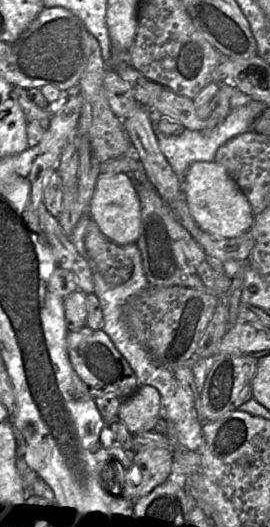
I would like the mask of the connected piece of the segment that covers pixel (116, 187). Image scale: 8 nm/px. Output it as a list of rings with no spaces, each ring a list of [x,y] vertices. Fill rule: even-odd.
[[[129,174],[99,176],[87,213],[111,241],[118,245],[135,244],[141,224],[141,205],[132,177]]]

